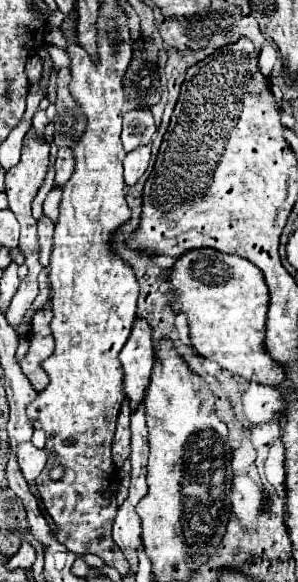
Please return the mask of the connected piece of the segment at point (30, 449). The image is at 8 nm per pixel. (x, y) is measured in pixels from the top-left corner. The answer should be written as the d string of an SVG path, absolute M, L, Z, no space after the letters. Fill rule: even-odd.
M23 442L21 448L17 450L17 462L19 462L19 468L21 468L25 480L33 482L41 474L43 466L47 462L47 454L45 454L45 450L35 448L31 442Z

